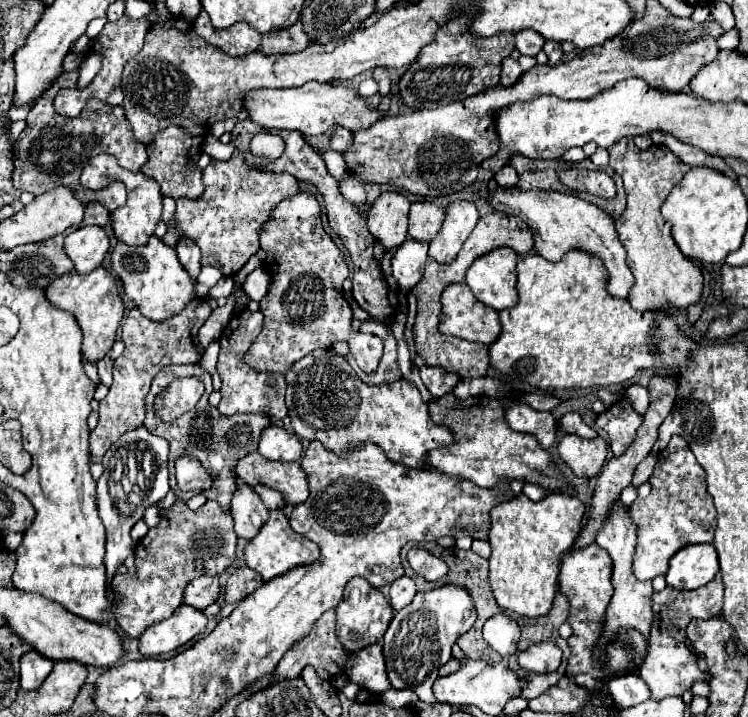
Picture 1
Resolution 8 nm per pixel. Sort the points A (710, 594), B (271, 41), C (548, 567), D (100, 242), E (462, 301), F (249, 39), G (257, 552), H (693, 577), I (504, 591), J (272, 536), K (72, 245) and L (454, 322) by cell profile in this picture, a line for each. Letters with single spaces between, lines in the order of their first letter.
A
B
C I
D K
E L
F
G J
H

